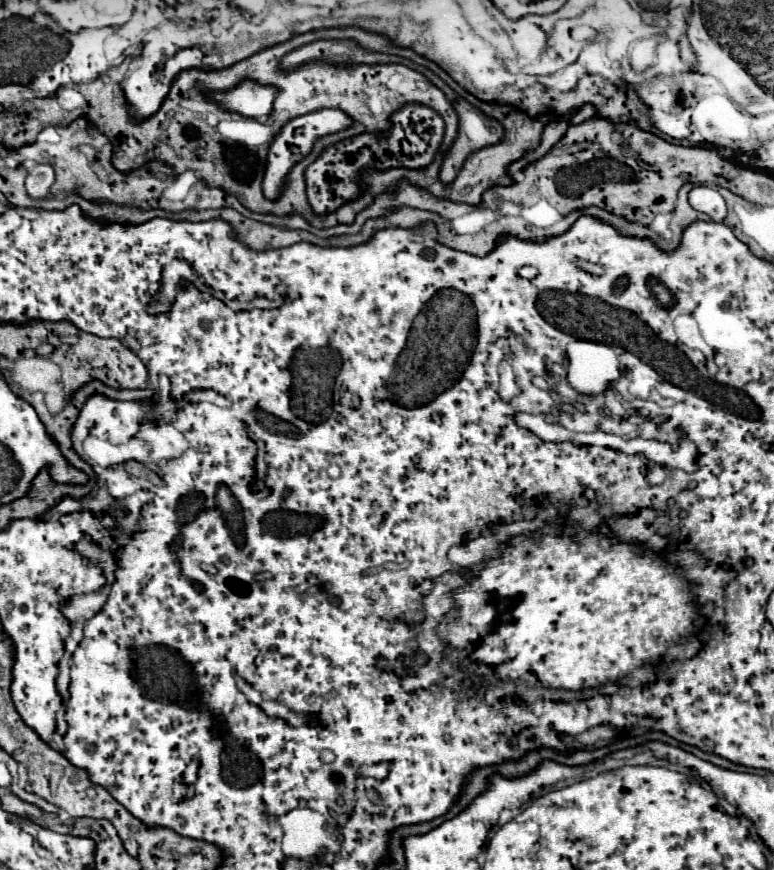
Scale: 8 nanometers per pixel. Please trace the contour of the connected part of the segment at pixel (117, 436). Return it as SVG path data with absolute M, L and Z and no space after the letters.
M94 395L88 399L76 425L72 429L72 443L78 455L82 455L84 435L102 435L110 443L126 443L136 437L140 423L144 419L144 411L136 409L136 403L128 401L112 401L104 395Z

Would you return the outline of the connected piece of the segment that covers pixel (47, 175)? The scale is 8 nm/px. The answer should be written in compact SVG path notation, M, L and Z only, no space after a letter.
M36 165L26 177L26 191L30 197L46 197L50 185L54 183L54 171L50 165Z

